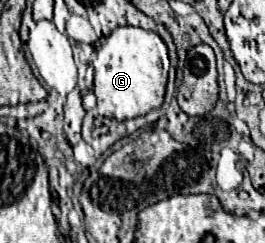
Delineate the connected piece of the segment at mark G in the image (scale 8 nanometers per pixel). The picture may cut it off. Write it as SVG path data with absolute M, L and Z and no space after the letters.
M118 27L106 37L94 61L93 92L98 99L98 113L110 119L124 121L158 109L164 103L169 68L168 48L159 35L154 31L146 31L138 27Z

